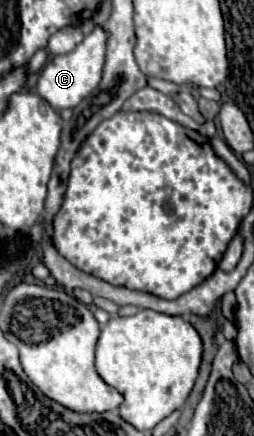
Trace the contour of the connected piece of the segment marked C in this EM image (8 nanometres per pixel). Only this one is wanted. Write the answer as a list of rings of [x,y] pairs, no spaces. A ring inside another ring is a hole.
[[[95,27],[93,33],[85,35],[85,39],[65,55],[53,55],[43,71],[39,73],[37,81],[37,91],[43,99],[51,103],[53,109],[67,109],[67,107],[77,107],[101,81],[103,73],[103,63],[105,63],[105,47],[107,47],[107,35],[101,27]]]

